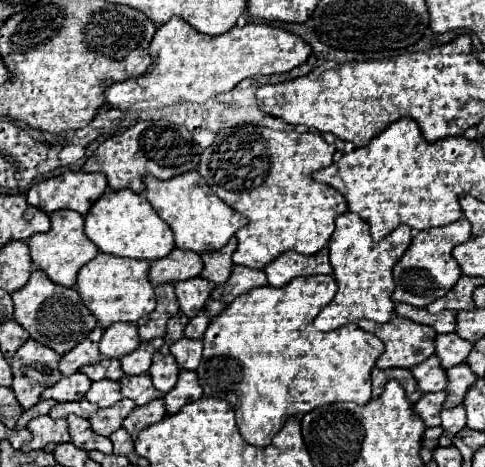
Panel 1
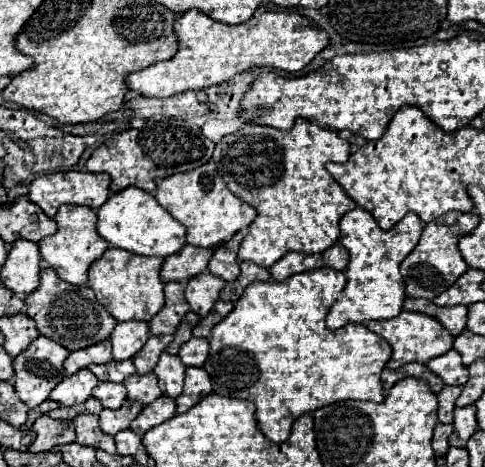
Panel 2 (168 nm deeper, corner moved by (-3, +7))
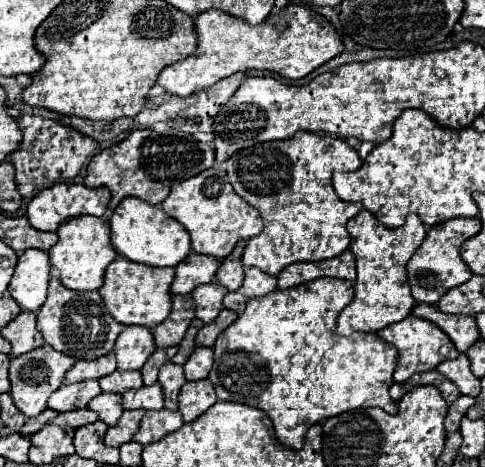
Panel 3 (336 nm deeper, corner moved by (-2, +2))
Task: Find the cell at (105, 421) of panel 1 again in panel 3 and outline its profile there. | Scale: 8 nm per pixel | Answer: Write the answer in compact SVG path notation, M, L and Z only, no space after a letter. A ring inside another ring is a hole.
M125 410L123 416L115 426L109 426L105 432L105 444L107 446L121 446L133 438L133 434L139 428L139 422L143 418L145 410Z

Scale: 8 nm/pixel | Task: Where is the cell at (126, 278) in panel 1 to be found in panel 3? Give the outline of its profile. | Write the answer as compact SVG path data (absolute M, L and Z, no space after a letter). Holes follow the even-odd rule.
M115 258L105 270L105 280L103 286L99 288L99 294L103 298L105 308L117 322L125 326L137 324L137 326L155 328L171 312L169 286L173 276L175 276L173 268L153 268L147 264L131 262L127 258Z

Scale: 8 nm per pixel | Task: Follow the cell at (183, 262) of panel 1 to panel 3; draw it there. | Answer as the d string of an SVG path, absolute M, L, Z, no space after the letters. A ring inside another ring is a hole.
M191 252L189 258L185 258L175 266L175 280L171 284L171 294L189 294L193 292L195 286L213 282L217 266L219 258Z

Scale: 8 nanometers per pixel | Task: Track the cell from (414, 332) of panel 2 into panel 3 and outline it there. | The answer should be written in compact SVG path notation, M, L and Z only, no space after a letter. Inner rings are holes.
M407 316L405 320L391 324L383 330L377 332L377 336L389 344L393 344L399 352L399 360L397 360L397 368L393 374L395 382L405 382L407 378L411 378L415 372L425 372L425 370L433 370L439 362L447 360L447 358L455 358L459 356L459 350L453 346L453 342L447 338L447 334L443 330L439 330L435 324L431 324L429 320L423 318L415 318L415 316Z

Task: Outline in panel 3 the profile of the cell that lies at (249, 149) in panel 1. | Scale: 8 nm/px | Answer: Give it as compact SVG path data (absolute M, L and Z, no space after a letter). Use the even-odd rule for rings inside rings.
M299 130L289 140L265 142L263 146L243 148L227 160L227 178L233 190L259 210L265 226L263 232L251 238L243 250L241 262L245 268L255 266L271 276L277 276L293 262L319 262L339 256L349 248L345 224L363 206L343 202L331 186L331 172L353 172L361 166L357 152L343 138L319 136Z

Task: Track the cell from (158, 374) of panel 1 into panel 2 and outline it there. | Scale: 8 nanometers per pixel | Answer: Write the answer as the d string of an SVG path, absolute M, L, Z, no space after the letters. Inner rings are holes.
M162 353L160 361L154 369L160 389L166 397L176 399L182 393L182 383L184 383L184 365L178 359L178 355L170 355L170 353Z

